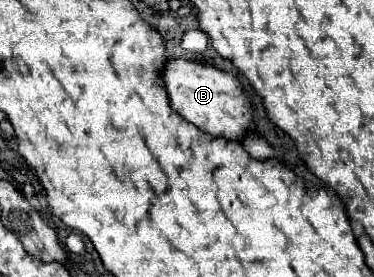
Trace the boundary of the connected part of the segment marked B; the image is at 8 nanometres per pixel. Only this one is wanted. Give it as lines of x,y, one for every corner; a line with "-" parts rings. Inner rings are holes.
169,57
163,63
161,81
169,95
171,109
177,109
177,113
183,119
197,125
201,131
207,131
209,135
223,137
223,139
241,141
243,133
255,129
251,123
251,103
233,75
219,71
213,65
195,63
183,57
179,59

